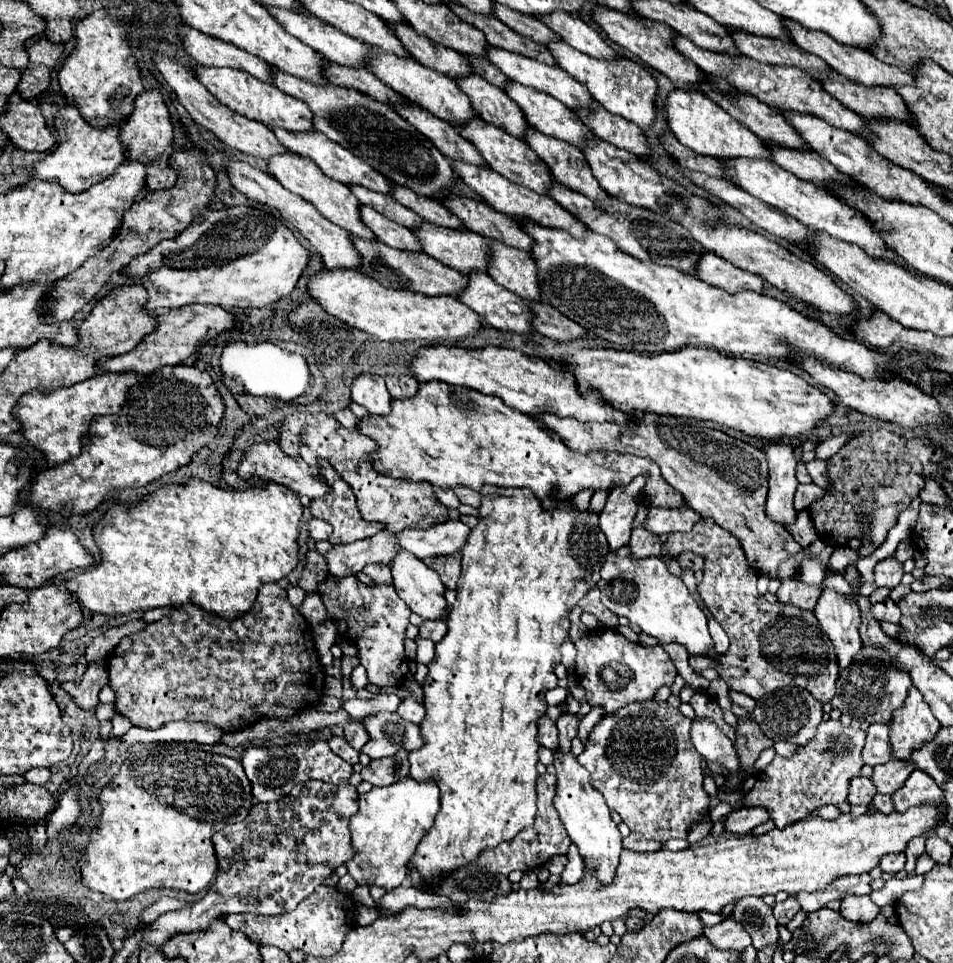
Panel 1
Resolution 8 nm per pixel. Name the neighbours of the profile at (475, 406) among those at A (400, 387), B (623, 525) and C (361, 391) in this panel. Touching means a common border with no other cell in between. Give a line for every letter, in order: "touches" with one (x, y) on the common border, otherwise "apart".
A: touches (410, 396)
B: touches (631, 480)
C: touches (384, 415)

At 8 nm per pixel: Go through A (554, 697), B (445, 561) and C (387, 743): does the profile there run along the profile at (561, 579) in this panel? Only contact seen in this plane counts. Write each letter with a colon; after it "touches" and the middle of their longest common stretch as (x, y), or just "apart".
A: touches (545, 693)
B: touches (460, 570)
C: touches (422, 739)

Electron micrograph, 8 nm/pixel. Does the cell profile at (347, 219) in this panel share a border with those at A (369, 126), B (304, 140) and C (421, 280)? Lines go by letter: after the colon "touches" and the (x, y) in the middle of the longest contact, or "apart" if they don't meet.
A: apart
B: touches (318, 166)
C: touches (361, 237)

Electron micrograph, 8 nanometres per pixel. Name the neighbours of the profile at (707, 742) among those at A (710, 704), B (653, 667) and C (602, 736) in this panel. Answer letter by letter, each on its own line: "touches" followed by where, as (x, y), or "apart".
A: touches (717, 726)
B: apart
C: touches (693, 743)

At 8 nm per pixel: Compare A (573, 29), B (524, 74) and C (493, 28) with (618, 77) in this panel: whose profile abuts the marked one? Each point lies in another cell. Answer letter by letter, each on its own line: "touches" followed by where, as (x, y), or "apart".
A: touches (586, 52)
B: touches (576, 80)
C: touches (551, 54)

